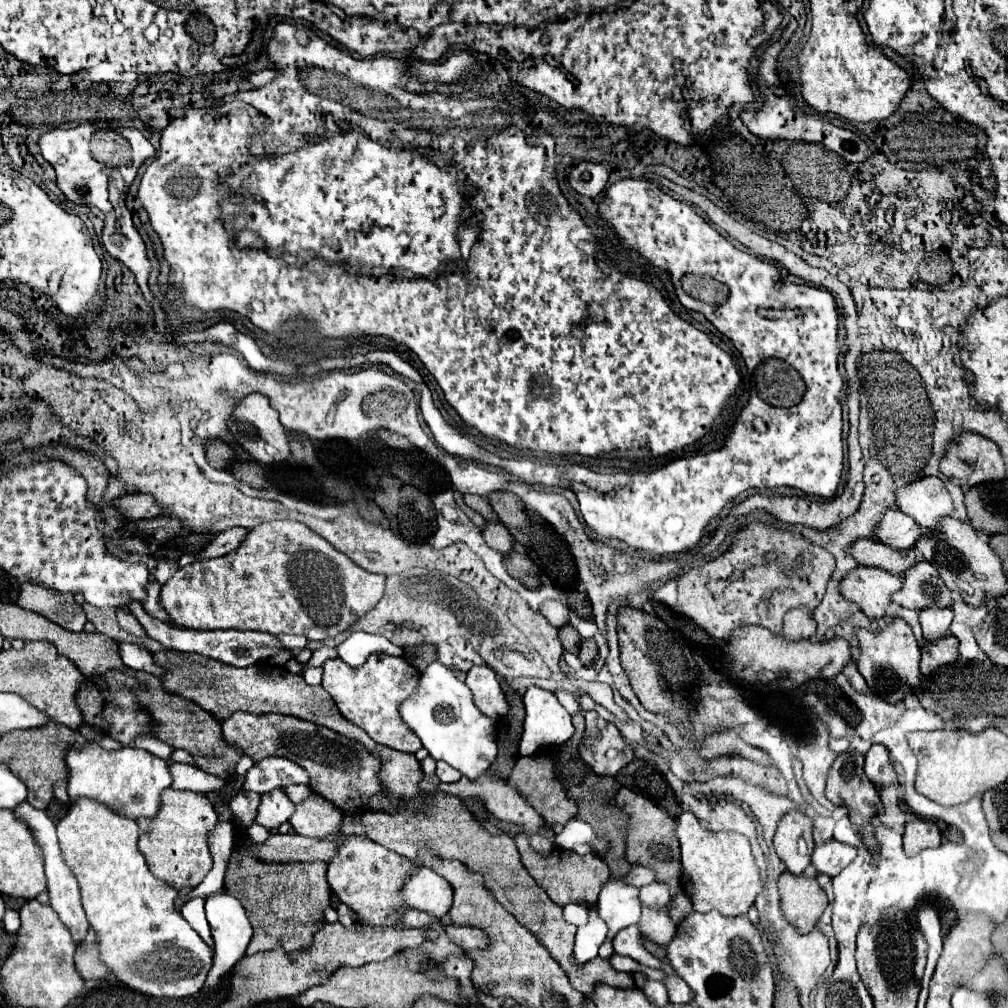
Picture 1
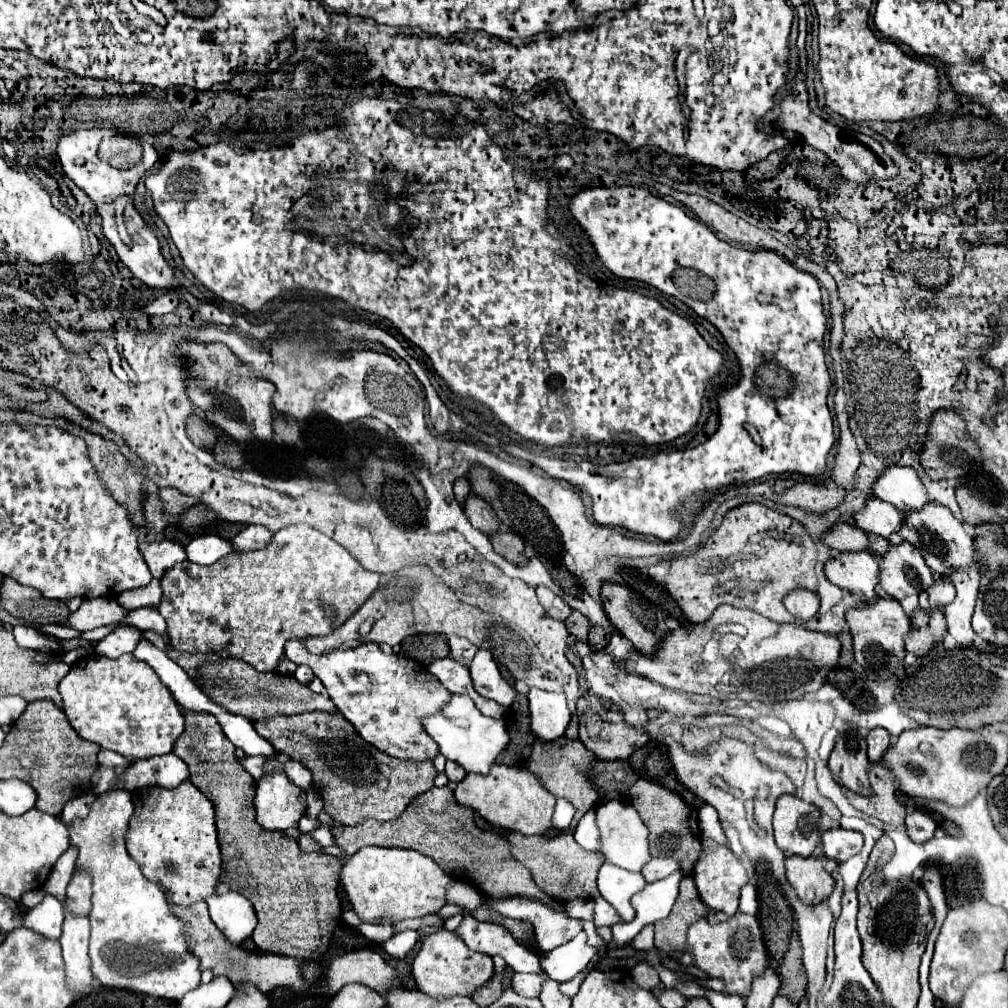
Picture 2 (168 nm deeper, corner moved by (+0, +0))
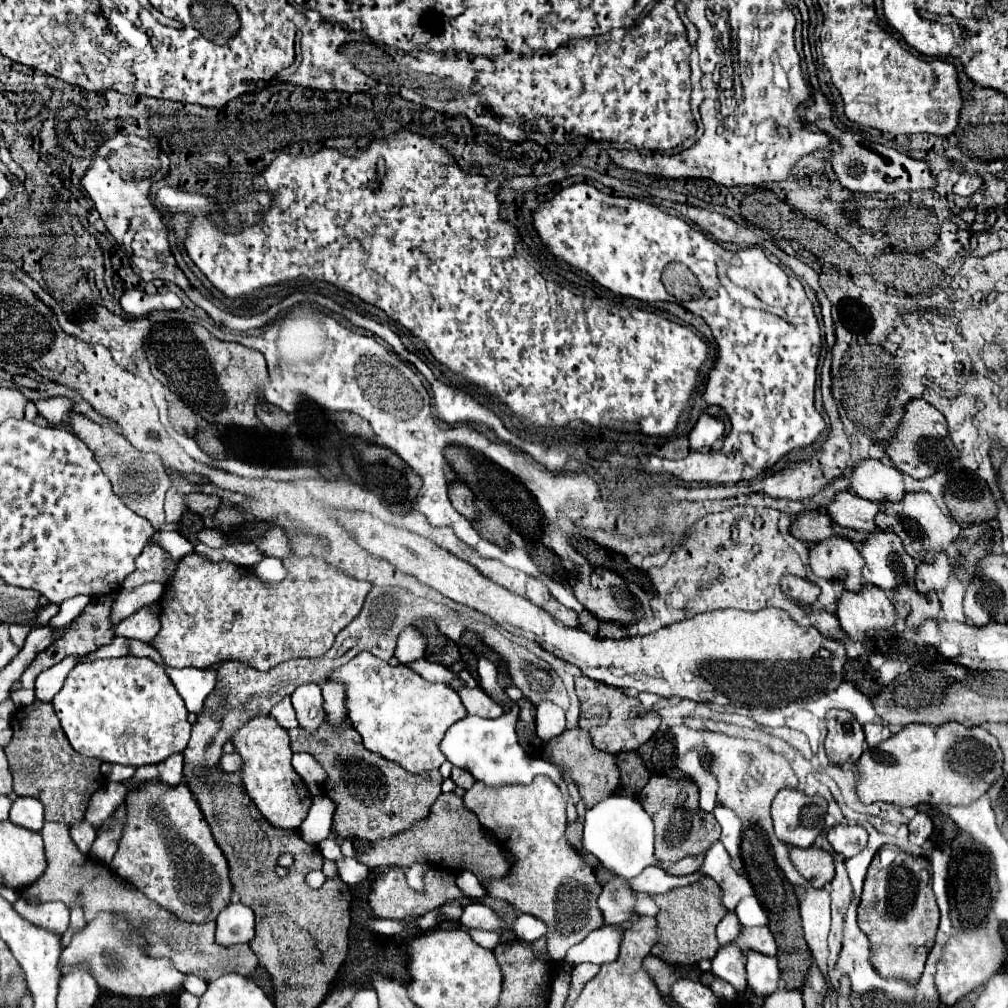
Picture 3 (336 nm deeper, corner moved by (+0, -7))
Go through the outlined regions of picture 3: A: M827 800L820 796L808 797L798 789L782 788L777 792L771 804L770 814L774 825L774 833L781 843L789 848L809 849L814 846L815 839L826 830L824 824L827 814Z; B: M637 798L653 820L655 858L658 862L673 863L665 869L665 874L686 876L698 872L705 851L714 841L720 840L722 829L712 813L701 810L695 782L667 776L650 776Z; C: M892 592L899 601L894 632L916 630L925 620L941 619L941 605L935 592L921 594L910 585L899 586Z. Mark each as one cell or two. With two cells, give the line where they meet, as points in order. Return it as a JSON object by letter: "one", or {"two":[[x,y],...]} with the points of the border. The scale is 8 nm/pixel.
{"A":"one","B":{"two":[[703,855],[685,856],[672,862]]},"C":"one"}

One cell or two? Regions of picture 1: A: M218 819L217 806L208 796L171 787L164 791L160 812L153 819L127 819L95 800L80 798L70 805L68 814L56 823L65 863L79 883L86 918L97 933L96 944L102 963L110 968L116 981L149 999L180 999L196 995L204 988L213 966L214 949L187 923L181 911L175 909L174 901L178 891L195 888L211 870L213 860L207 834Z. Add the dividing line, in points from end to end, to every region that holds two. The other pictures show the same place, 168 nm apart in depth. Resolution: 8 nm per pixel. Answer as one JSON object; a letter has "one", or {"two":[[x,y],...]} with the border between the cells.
{"A":{"two":[[137,821],[136,824],[140,832],[137,847],[144,857],[148,869],[178,890]]}}

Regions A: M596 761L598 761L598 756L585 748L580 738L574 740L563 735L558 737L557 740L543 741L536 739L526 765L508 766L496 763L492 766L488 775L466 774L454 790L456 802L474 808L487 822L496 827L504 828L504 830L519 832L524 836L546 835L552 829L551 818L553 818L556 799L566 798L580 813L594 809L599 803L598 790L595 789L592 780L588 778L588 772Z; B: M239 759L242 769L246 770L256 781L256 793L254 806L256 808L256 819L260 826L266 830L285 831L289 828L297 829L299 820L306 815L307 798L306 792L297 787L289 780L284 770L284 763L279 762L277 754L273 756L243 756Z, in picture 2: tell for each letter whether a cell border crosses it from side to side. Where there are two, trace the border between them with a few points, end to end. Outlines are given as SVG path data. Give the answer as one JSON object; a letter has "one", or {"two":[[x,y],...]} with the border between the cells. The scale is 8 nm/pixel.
{"A":{"two":[[526,765],[541,781],[556,798]]},"B":{"two":[[266,758],[263,764],[263,771],[255,780]]}}

